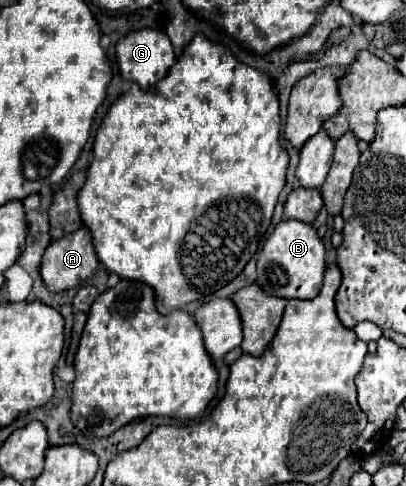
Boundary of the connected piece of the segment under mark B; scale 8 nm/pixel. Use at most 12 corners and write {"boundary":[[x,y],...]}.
{"boundary":[[283,219],[257,259],[257,283],[313,299],[325,247],[309,223]]}

